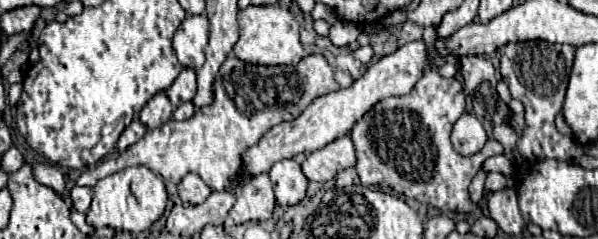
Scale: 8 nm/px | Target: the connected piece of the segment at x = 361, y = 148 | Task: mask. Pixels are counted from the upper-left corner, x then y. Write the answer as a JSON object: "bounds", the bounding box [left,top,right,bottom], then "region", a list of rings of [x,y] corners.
{"bounds":[350,68,504,212],"region":[[[426,68],[424,76],[416,82],[410,94],[406,96],[396,96],[396,98],[386,98],[378,102],[370,112],[362,116],[358,122],[358,128],[352,128],[350,136],[356,148],[358,164],[356,172],[360,176],[362,186],[378,186],[384,190],[392,190],[396,194],[404,194],[410,198],[416,198],[422,204],[430,204],[440,210],[450,210],[450,212],[472,212],[478,206],[470,200],[468,196],[468,186],[476,172],[480,170],[482,162],[494,154],[502,154],[504,148],[500,142],[492,140],[484,146],[482,152],[474,156],[460,156],[452,144],[450,144],[450,132],[454,123],[464,112],[466,98],[464,98],[464,88],[456,78],[444,78],[438,74],[438,68]]]}

